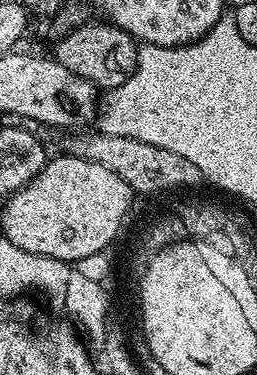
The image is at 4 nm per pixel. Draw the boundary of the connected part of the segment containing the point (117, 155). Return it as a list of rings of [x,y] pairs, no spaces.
[[[92,132],[93,135],[75,137],[68,141],[66,150],[68,154],[78,156],[80,159],[93,160],[103,165],[126,181],[132,190],[141,196],[159,193],[177,187],[193,187],[204,182],[204,175],[187,157],[171,150],[159,149],[147,142],[135,141],[134,138],[115,137],[111,134]]]

